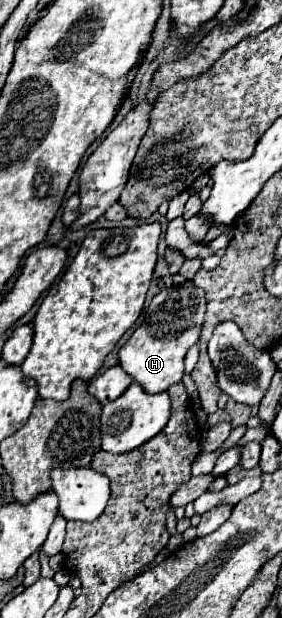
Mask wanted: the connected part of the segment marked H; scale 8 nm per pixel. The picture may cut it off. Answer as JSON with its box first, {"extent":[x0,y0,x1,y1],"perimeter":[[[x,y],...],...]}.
{"extent":[120,281,206,393],"perimeter":[[[184,281],[178,287],[162,289],[146,309],[142,325],[132,333],[128,343],[120,349],[120,367],[138,381],[148,393],[168,391],[170,385],[180,383],[184,375],[186,351],[198,341],[206,313],[206,295],[200,287]]]}

